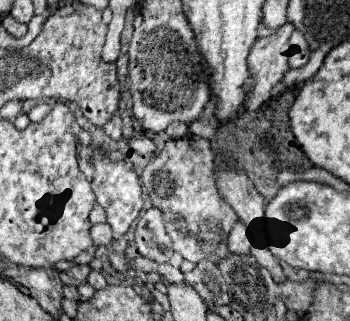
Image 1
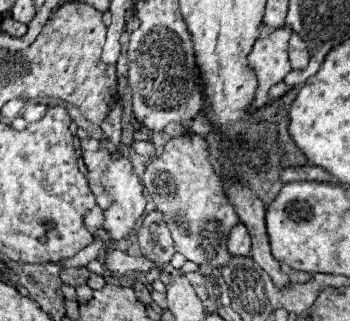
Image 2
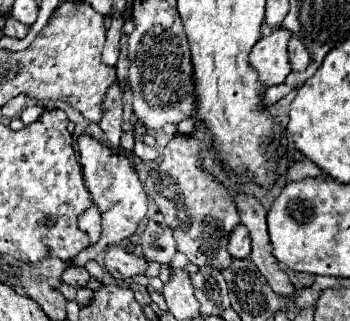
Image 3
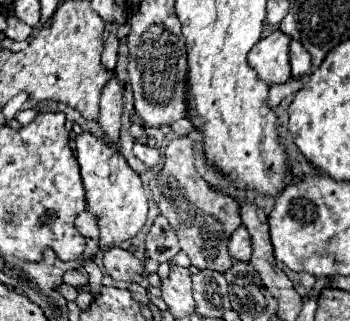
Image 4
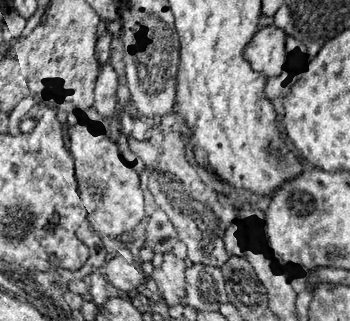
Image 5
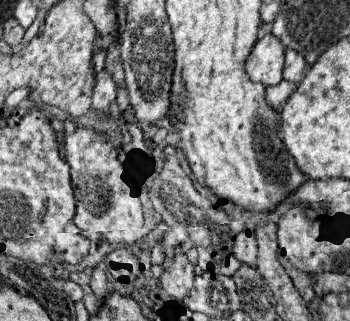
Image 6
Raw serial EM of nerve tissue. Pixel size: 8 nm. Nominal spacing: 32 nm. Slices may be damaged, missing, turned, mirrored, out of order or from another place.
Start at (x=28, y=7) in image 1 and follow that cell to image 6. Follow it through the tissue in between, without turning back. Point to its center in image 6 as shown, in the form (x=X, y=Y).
(x=25, y=11)

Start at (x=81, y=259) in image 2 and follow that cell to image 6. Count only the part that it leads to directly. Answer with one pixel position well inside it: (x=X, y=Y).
(x=108, y=206)

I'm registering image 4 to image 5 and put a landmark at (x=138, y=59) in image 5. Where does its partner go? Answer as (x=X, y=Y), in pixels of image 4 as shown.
(x=143, y=67)

